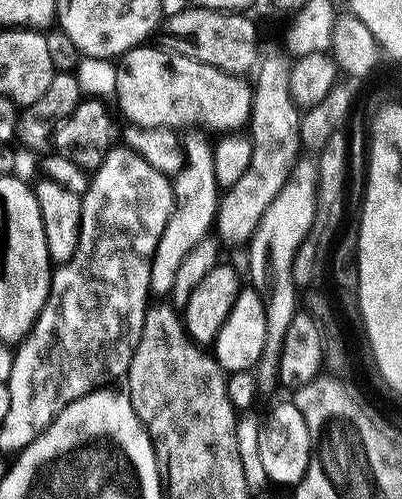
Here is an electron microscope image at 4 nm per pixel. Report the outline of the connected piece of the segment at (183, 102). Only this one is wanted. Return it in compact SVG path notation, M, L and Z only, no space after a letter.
M145 44L135 46L121 54L115 63L116 91L115 100L120 101L120 110L136 128L173 128L172 126L192 126L196 114L212 130L236 132L249 125L252 116L252 86L244 83L238 74L227 74L210 64L202 64L176 50L169 50Z

